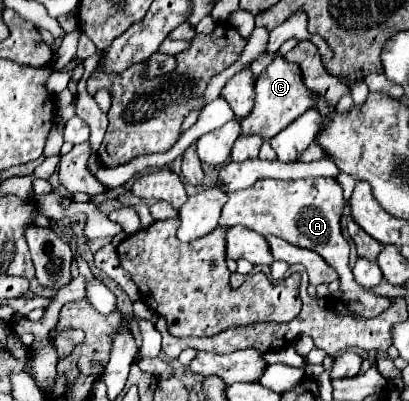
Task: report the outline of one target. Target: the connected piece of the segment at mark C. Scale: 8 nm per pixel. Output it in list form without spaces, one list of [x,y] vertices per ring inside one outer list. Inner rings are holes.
[[[281,55],[273,59],[273,63],[259,75],[255,83],[255,107],[253,111],[241,121],[241,135],[261,135],[263,139],[273,139],[281,133],[289,123],[301,117],[307,109],[315,107],[315,95],[303,85],[303,75],[299,65],[285,61]]]

